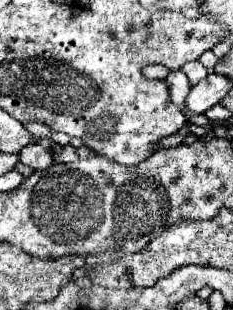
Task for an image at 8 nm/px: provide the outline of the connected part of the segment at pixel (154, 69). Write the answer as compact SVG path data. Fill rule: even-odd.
M161 64L148 65L142 70L145 77L149 79L164 79L169 70Z

